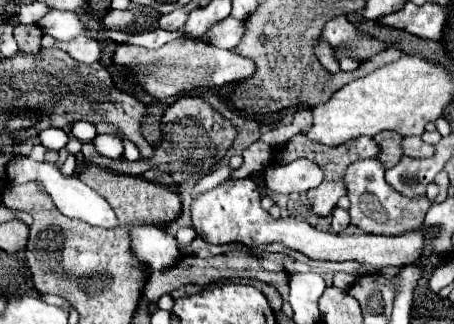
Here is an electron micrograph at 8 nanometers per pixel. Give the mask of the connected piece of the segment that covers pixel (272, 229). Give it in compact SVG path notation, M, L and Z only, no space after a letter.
M251 178L243 180L227 180L219 184L217 188L205 192L203 196L195 198L191 204L191 216L193 216L193 228L197 230L197 236L201 236L209 244L271 244L271 242L283 242L293 250L303 252L305 256L313 260L331 260L331 262L345 262L355 260L361 264L363 272L377 272L383 266L405 266L415 262L419 256L423 256L423 250L427 248L429 240L421 234L421 230L407 232L401 236L373 236L373 234L333 234L333 232L319 232L305 218L279 218L273 220L269 212L261 208L261 192L259 186Z

